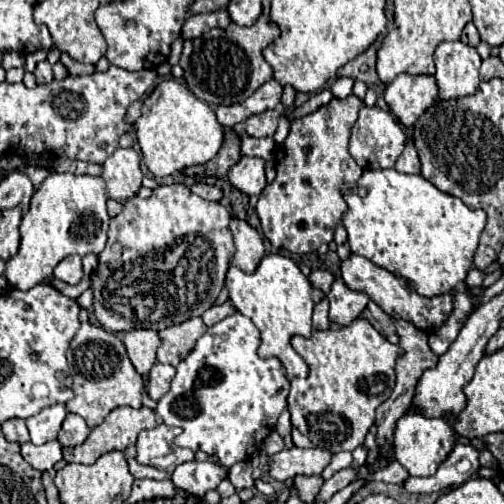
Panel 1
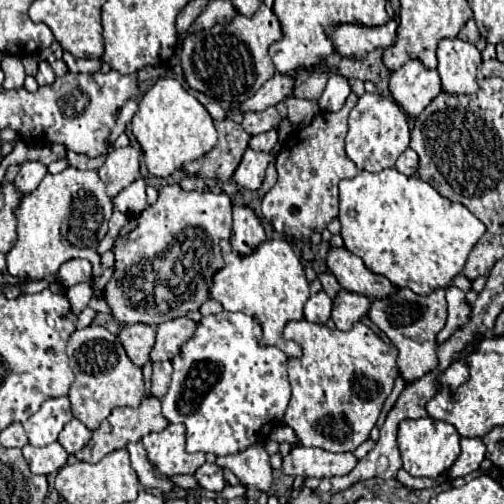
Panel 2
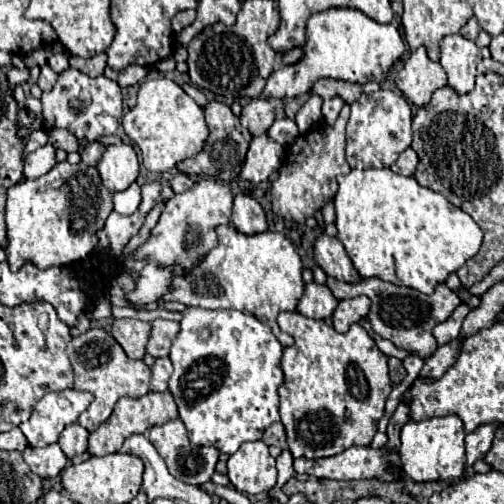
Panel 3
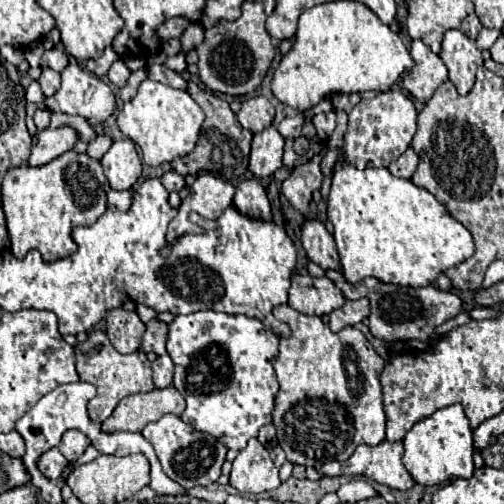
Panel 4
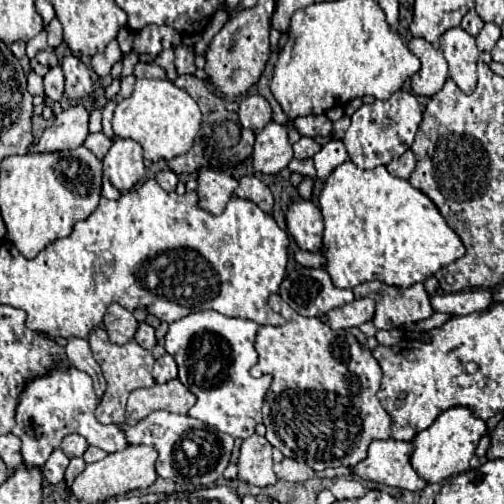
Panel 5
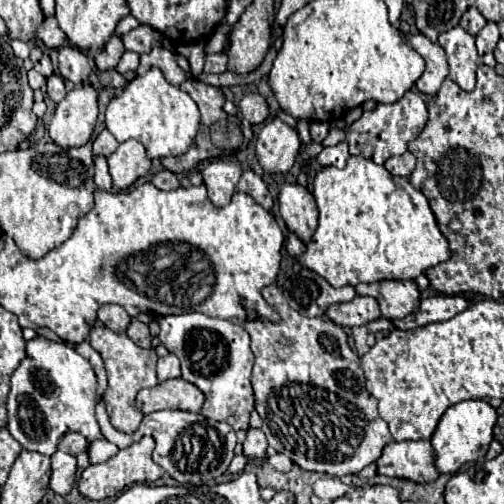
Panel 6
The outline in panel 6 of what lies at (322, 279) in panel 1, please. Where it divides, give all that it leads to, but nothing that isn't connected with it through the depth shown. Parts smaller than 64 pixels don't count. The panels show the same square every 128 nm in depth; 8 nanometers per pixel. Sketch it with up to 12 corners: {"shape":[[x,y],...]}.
{"shape":[[414,280],[358,284],[374,296],[384,318],[416,312],[420,292]]}

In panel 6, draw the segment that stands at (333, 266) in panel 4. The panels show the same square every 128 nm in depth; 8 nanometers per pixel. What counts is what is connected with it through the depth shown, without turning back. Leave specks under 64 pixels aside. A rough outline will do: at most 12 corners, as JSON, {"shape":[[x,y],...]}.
{"shape":[[282,182],[278,204],[286,226],[308,242],[318,224],[308,188]]}

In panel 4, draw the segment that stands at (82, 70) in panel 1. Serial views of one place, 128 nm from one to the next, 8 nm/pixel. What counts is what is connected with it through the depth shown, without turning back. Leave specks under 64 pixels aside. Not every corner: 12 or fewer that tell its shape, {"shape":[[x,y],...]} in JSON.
{"shape":[[112,46],[100,58],[88,60],[86,68],[96,76],[108,74],[112,62],[120,58]]}

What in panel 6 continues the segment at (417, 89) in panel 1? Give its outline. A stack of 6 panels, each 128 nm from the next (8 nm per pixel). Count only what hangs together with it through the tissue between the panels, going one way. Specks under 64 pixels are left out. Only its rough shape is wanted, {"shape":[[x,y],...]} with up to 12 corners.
{"shape":[[424,34],[408,38],[426,70],[416,88],[434,96],[448,76],[446,52]]}

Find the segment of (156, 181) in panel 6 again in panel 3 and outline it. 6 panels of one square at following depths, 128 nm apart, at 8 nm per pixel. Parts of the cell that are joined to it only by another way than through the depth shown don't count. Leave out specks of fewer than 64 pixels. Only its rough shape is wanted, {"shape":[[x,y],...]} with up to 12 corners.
{"shape":[[178,172],[170,186],[176,194],[192,188],[192,178]]}

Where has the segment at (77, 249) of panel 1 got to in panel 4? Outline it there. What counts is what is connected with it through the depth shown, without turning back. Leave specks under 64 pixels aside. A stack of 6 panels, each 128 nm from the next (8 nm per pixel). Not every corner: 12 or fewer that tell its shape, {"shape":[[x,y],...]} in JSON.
{"shape":[[68,150],[2,182],[16,258],[72,254],[106,210],[102,164]]}

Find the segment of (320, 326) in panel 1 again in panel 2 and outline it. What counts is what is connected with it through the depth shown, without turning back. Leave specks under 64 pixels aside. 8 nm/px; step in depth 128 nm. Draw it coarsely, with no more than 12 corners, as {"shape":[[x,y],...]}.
{"shape":[[324,290],[310,296],[304,306],[308,322],[324,324],[332,300]]}

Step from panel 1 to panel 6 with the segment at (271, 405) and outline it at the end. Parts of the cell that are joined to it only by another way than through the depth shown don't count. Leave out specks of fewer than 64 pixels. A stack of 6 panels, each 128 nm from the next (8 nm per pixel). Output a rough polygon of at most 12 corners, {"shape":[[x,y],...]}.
{"shape":[[156,316],[160,342],[206,402],[248,430],[254,354],[240,324]]}

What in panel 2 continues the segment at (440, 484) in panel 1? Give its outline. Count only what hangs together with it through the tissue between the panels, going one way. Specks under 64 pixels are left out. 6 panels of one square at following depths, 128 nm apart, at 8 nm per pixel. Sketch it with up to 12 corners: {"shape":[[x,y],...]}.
{"shape":[[462,438],[452,480],[478,470],[486,454],[482,438]]}

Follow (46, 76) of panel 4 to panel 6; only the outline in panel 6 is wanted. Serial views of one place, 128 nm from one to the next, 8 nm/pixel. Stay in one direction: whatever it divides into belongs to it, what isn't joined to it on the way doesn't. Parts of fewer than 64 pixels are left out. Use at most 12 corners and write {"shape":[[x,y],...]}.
{"shape":[[58,74],[48,78],[48,96],[54,102],[66,96],[64,80]]}

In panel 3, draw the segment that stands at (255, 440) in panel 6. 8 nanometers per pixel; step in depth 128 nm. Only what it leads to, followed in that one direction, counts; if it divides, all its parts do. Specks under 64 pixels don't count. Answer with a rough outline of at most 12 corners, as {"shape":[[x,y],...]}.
{"shape":[[260,440],[228,460],[230,484],[244,494],[276,486],[276,462]]}

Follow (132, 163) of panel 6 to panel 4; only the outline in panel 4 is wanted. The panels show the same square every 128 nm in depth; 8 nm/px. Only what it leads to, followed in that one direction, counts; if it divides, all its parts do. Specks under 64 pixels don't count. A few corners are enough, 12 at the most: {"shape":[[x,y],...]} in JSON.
{"shape":[[130,138],[100,162],[114,190],[130,190],[142,162]]}

